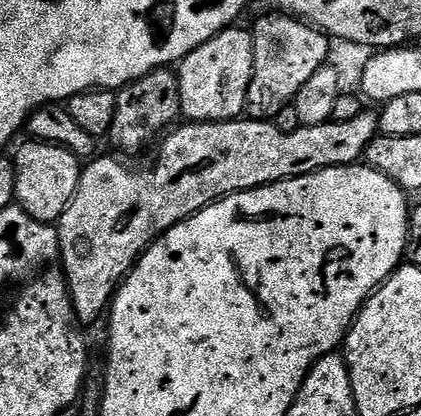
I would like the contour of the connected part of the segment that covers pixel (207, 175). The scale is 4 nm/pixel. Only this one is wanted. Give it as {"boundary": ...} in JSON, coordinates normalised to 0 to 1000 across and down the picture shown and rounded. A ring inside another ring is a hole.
{"boundary":[[[862,267],[846,276],[846,286],[824,291],[786,286],[751,305],[722,300],[691,320],[667,320],[641,291],[456,291],[406,308],[373,341],[378,349],[366,368],[366,389],[340,406],[306,406],[278,387],[278,375],[226,375],[211,389],[216,397],[207,394],[197,404],[181,469],[133,536],[138,603],[145,625],[154,630],[152,663],[162,678],[166,731],[183,769],[188,762],[195,772],[223,772],[240,752],[245,760],[280,688],[318,644],[318,630],[371,572],[418,546],[418,536],[444,531],[454,517],[494,498],[506,483],[520,483],[523,476],[553,464],[577,464],[582,454],[720,425],[779,401],[848,397],[867,380],[869,356],[895,327],[898,272],[888,267]]]}

